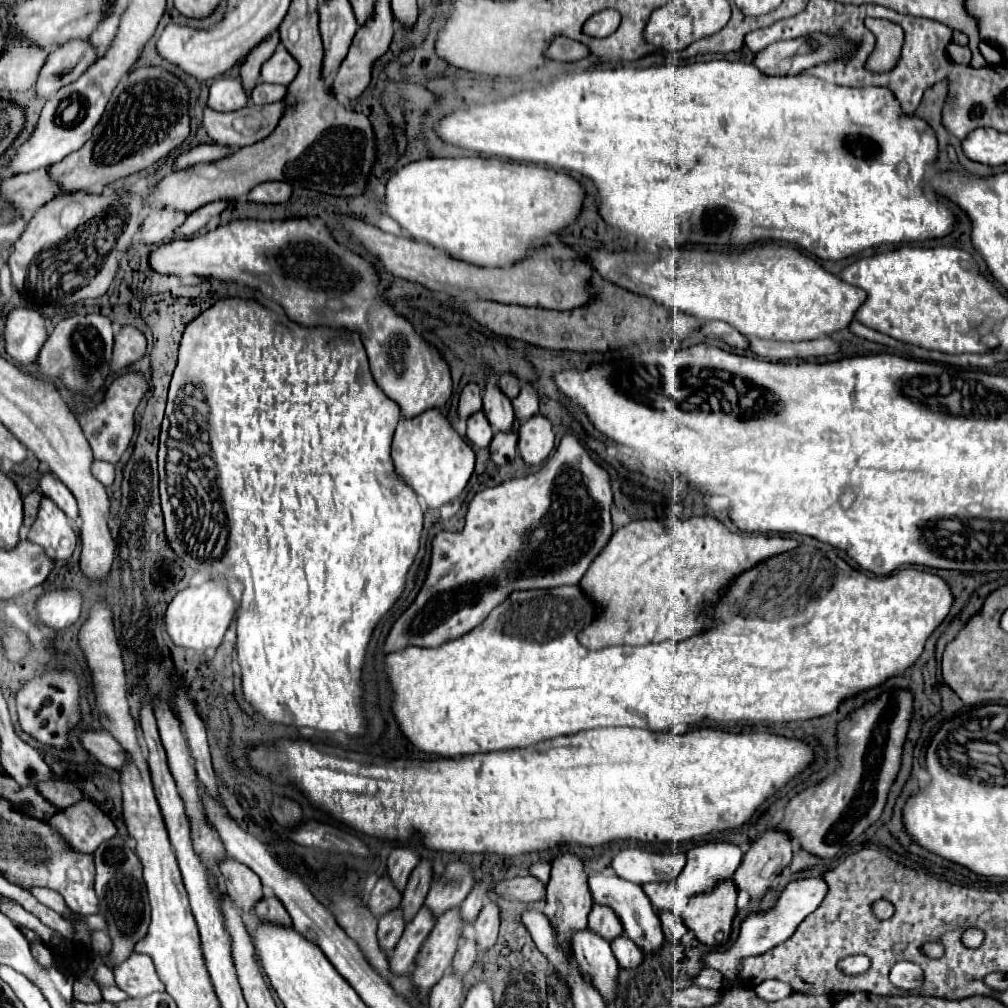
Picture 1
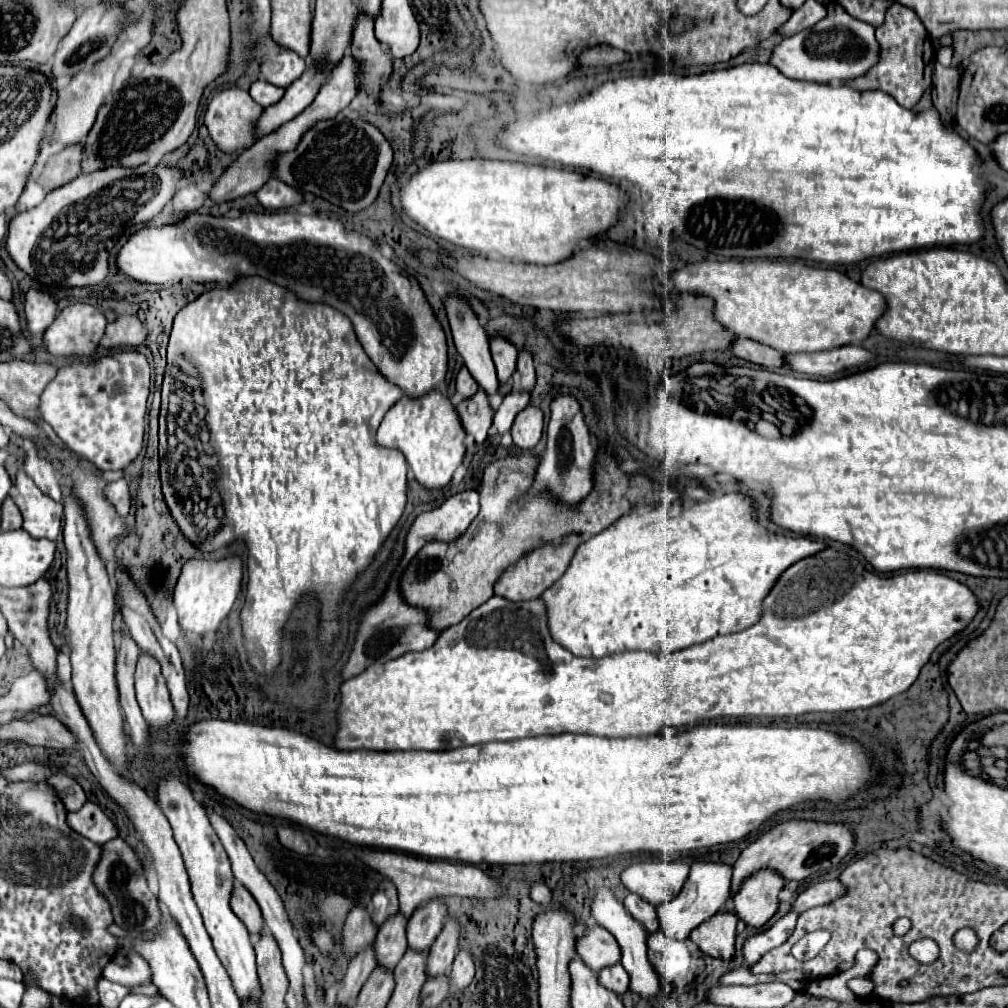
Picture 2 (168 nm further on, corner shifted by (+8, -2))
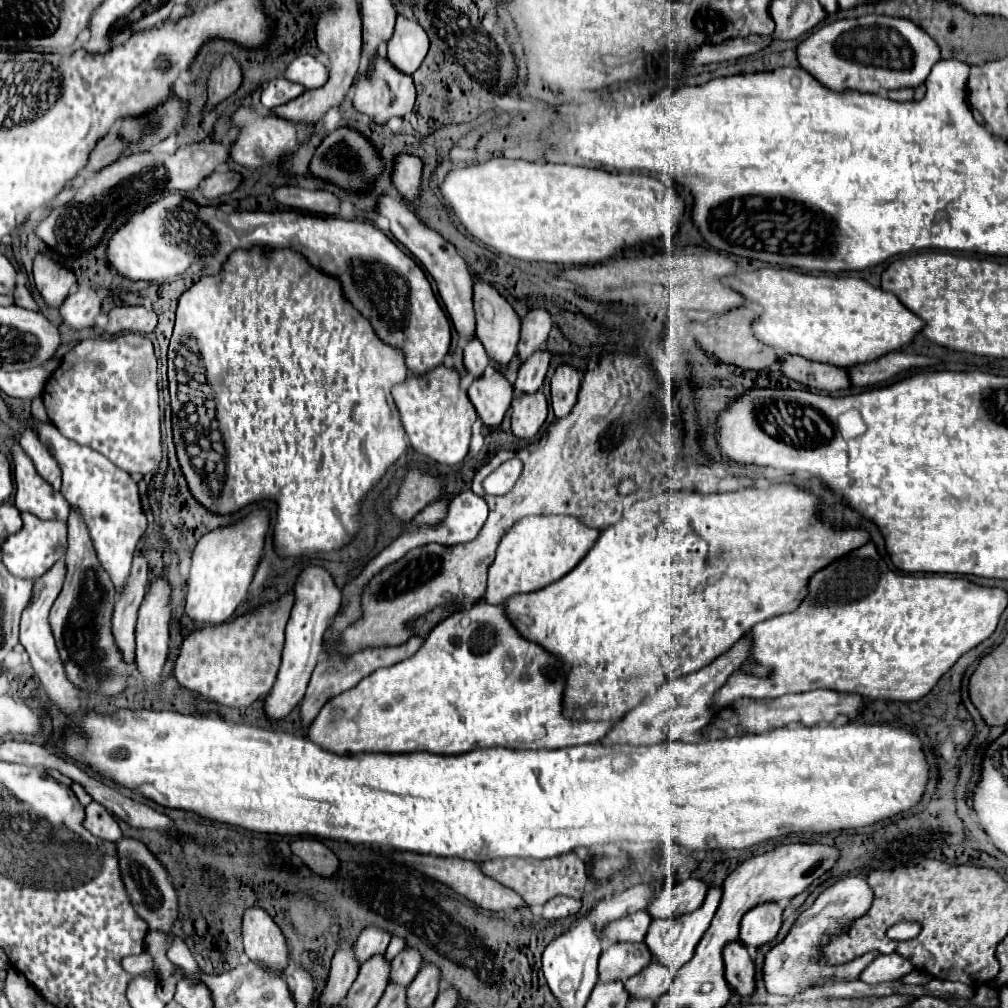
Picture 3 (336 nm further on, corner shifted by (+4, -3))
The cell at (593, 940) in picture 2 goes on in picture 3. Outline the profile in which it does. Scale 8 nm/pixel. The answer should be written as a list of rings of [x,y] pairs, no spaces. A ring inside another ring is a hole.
[[[644,942],[640,944],[616,944],[602,952],[598,964],[598,976],[602,982],[624,982],[636,976],[652,962],[652,954]]]

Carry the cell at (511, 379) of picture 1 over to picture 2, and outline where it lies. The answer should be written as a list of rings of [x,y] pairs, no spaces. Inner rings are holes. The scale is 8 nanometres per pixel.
[[[502,337],[490,339],[490,351],[494,357],[494,365],[498,369],[498,381],[504,385],[516,371],[516,347]]]

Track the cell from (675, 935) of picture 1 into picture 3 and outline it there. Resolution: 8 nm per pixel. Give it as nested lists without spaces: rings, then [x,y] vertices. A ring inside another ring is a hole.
[[[656,960],[642,970],[640,974],[632,976],[624,982],[624,990],[630,998],[642,998],[642,1000],[656,1000],[668,992],[668,986],[672,984],[676,970],[660,966]]]

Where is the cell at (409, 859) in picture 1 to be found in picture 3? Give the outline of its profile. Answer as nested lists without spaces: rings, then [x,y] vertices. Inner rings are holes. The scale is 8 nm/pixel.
[[[374,926],[362,930],[362,934],[358,936],[356,944],[354,944],[354,954],[356,954],[356,962],[358,966],[362,966],[368,958],[376,956],[376,954],[384,954],[388,942],[390,942],[390,934],[384,930],[378,930]]]

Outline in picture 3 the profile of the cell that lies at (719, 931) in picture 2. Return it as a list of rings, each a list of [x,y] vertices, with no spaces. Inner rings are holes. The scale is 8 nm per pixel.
[[[740,942],[724,948],[724,964],[726,964],[726,982],[740,996],[750,996],[754,992],[754,964]]]

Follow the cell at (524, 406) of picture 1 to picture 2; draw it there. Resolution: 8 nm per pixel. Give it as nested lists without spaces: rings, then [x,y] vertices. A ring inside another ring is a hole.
[[[528,351],[518,353],[518,367],[516,373],[512,375],[512,391],[514,393],[530,393],[536,385],[536,375],[534,375],[534,363]]]

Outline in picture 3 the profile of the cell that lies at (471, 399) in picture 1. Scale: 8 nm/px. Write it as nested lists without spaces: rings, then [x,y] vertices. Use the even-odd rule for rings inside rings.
[[[476,336],[472,340],[468,340],[466,348],[464,348],[464,364],[472,372],[474,378],[478,378],[478,376],[482,376],[486,372],[488,362],[490,362],[490,358],[488,358],[482,342]]]

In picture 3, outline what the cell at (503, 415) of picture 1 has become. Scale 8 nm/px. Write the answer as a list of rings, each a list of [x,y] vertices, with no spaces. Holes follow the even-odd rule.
[[[380,194],[376,200],[376,212],[380,216],[386,216],[390,220],[390,232],[398,242],[402,242],[414,258],[422,262],[422,266],[432,274],[432,278],[438,284],[438,294],[454,322],[454,328],[462,338],[470,338],[476,334],[476,320],[474,320],[474,306],[472,306],[472,276],[468,272],[468,266],[464,258],[456,252],[456,248],[444,240],[438,232],[428,228],[410,208],[402,202],[400,196],[394,194]]]

